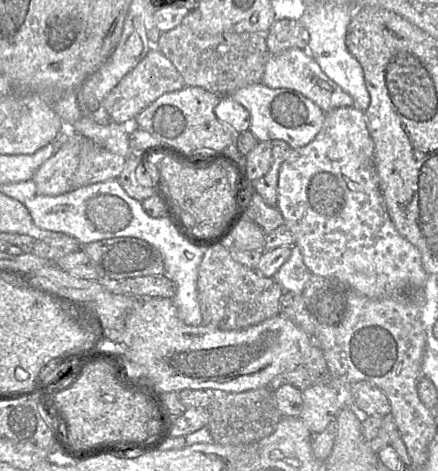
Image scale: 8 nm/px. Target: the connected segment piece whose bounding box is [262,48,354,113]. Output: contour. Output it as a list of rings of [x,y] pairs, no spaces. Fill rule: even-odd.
[[[291,48],[277,55],[269,55],[264,67],[262,83],[270,88],[295,90],[327,113],[339,107],[352,107],[354,101],[338,84],[330,79],[306,49]]]

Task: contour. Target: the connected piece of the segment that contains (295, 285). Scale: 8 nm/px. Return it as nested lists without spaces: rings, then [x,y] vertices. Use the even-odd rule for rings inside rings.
[[[291,247],[291,255],[273,277],[284,291],[302,294],[311,278],[299,248]]]

